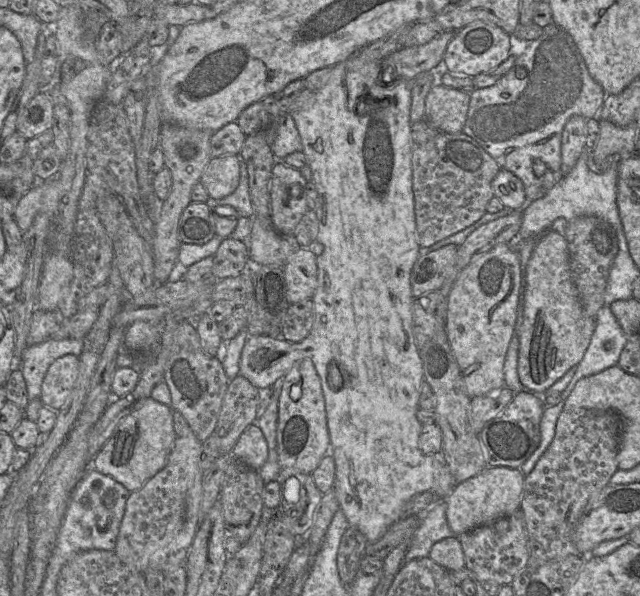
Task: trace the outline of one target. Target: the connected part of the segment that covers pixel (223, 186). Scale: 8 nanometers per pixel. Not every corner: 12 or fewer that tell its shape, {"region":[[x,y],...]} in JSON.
{"region":[[211,158],[200,178],[209,197],[231,195],[240,158]]}

